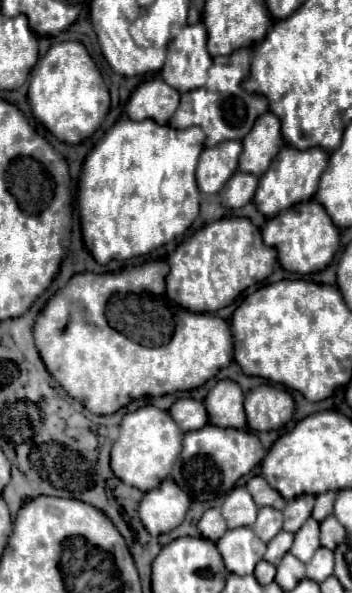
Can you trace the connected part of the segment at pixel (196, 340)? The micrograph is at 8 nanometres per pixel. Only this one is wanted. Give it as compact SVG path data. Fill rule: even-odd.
M153 260L121 272L75 274L37 316L33 328L35 346L49 374L71 398L79 400L93 414L113 414L141 396L163 396L199 388L223 366L229 366L233 358L233 336L223 318L183 312L173 324L173 314L171 310L167 312L163 298L149 296L165 293L167 272L167 262ZM137 306L141 308L137 310ZM105 316L121 334L108 326Z

